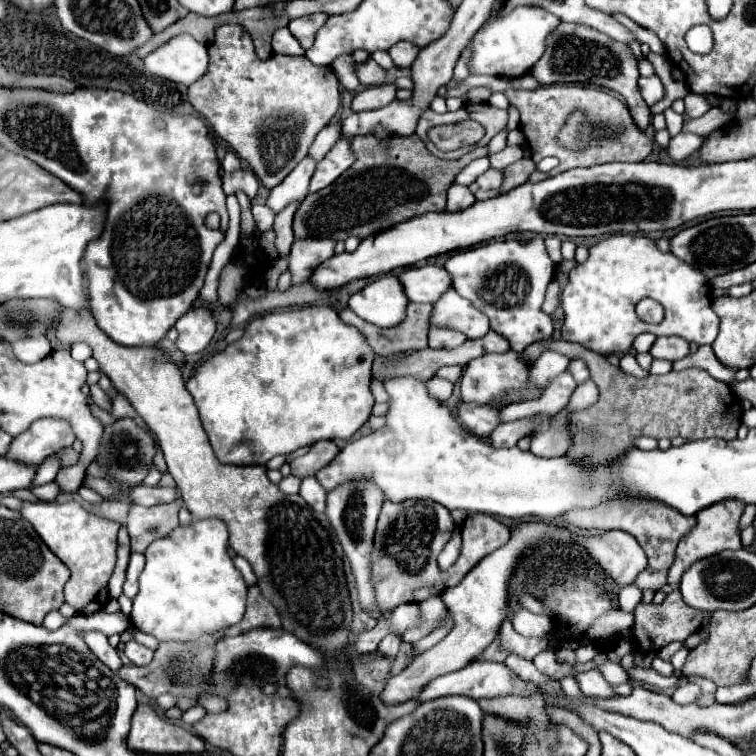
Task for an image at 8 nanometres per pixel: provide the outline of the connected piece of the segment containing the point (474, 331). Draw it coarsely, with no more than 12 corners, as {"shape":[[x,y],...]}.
{"shape":[[454,289],[434,303],[430,323],[468,339],[488,333],[488,317]]}

